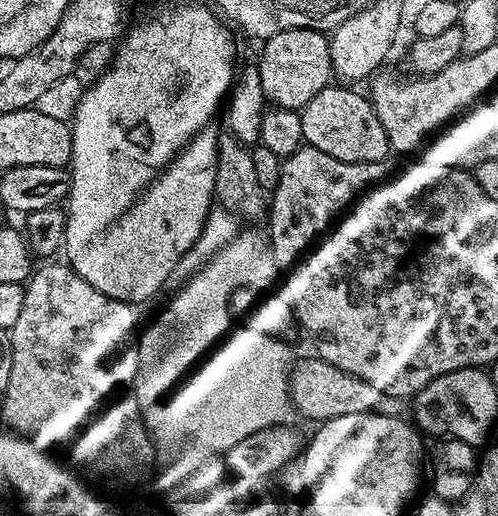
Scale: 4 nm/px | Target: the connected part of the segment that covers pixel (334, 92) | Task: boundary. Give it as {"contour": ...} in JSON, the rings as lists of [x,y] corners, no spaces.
{"contour":[[[328,85],[301,109],[301,129],[306,146],[321,149],[329,157],[346,163],[382,163],[391,151],[391,142],[366,94],[358,95],[347,85]]]}

